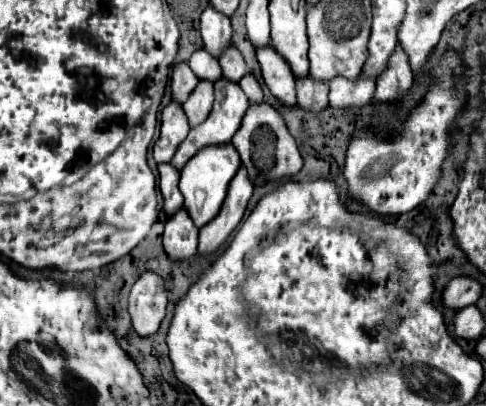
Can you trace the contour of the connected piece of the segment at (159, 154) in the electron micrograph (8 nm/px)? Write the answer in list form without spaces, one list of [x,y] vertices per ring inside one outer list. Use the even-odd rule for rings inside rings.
[[[172,100],[162,110],[160,122],[162,122],[162,128],[160,128],[160,138],[154,144],[154,160],[170,162],[178,144],[186,138],[190,124],[188,124],[188,118],[186,118],[186,112],[182,110],[182,106],[178,106]]]

